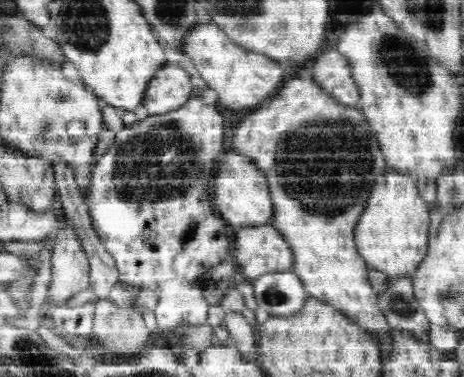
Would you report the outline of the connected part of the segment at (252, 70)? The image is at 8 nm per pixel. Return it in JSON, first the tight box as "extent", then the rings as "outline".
{"extent":[185,23,285,109],"outline":[[[213,23],[199,25],[188,38],[185,55],[191,58],[197,72],[205,80],[207,87],[217,92],[217,104],[231,109],[248,109],[267,99],[273,99],[285,84],[285,69],[281,63],[273,61],[265,53],[247,51]]]}

